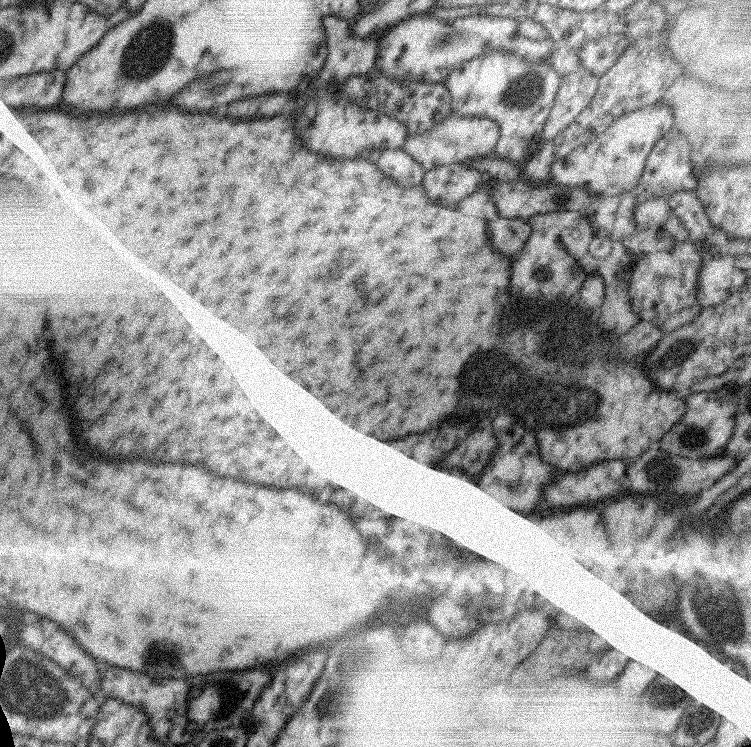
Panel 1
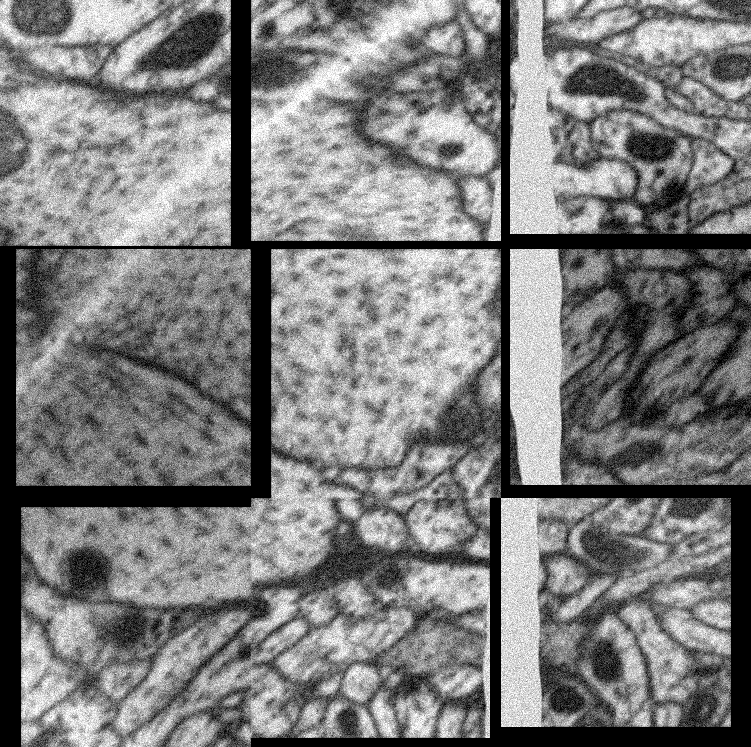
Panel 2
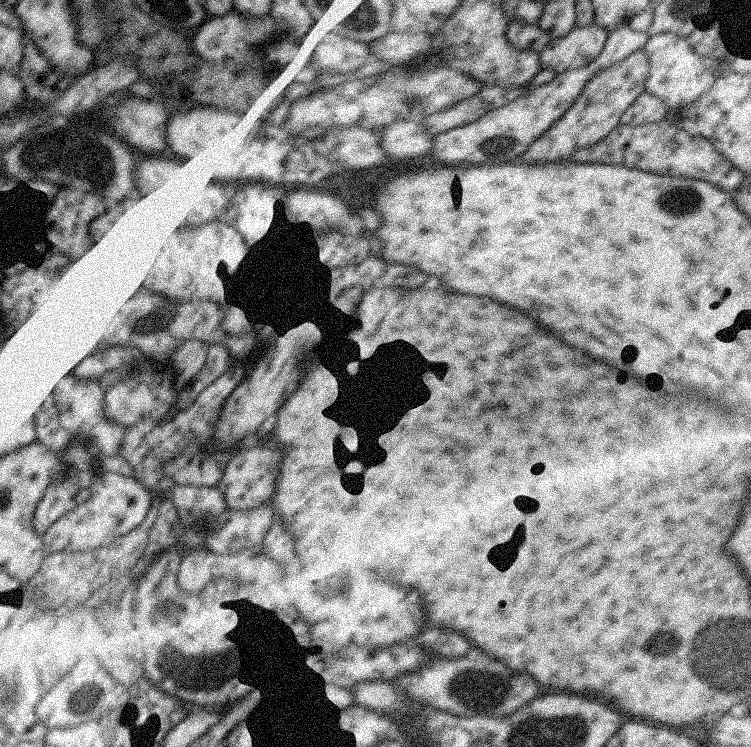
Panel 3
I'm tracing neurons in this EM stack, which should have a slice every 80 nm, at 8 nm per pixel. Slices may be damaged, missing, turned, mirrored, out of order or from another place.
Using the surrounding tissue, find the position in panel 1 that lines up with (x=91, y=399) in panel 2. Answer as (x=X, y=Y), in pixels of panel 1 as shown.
(x=118, y=529)

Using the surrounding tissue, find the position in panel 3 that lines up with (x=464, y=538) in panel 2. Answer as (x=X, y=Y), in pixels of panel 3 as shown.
(x=244, y=214)

